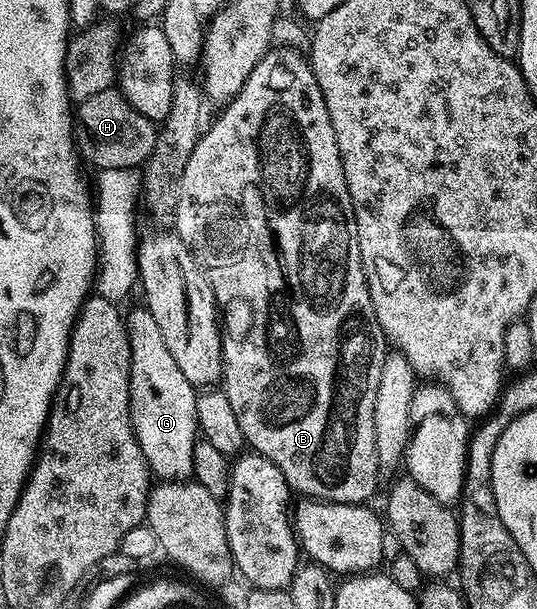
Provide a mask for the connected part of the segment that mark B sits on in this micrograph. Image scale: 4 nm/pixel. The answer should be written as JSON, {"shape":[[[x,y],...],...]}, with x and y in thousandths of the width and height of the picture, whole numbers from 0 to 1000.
{"shape":[[[512,76],[497,84],[475,115],[467,115],[441,156],[413,176],[419,179],[412,192],[376,215],[363,246],[356,246],[356,259],[348,259],[348,273],[333,299],[326,379],[359,412],[359,422],[374,435],[404,493],[415,642],[423,654],[430,654],[430,673],[438,673],[438,686],[445,686],[445,706],[453,706],[458,731],[512,759],[555,816],[607,821],[618,828],[676,828],[693,823],[695,806],[702,801],[698,640],[706,640],[706,614],[721,583],[721,560],[700,525],[669,417],[665,366],[654,319],[646,312],[646,292],[639,286],[631,233],[624,233],[624,207],[616,207],[616,187],[609,187],[609,167],[601,167],[601,151],[594,148],[594,135],[587,135],[583,110],[562,87],[559,92],[553,85],[559,84],[546,76]]]}

